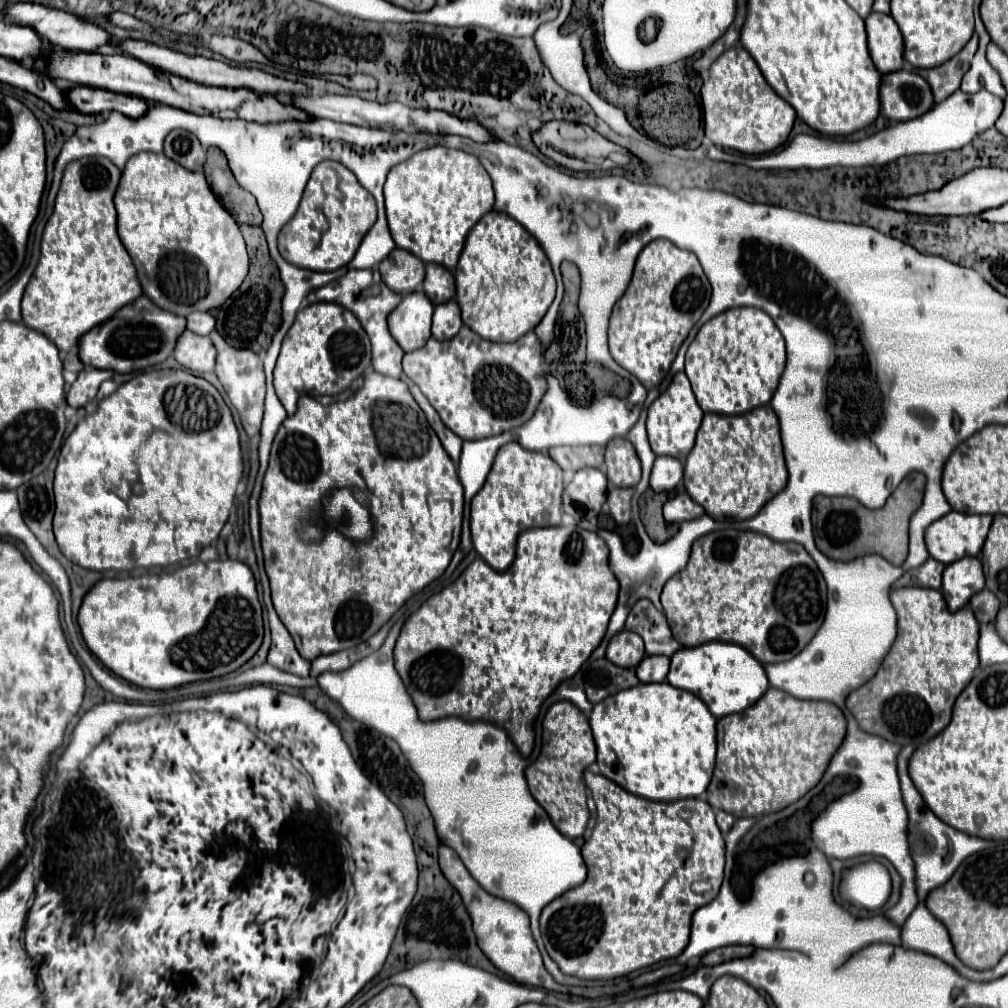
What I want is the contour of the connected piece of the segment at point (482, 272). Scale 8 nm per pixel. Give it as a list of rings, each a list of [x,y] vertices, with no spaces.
[[[497,210],[485,214],[469,232],[455,280],[463,324],[493,342],[515,342],[531,332],[555,298],[555,276],[545,252],[519,222]]]

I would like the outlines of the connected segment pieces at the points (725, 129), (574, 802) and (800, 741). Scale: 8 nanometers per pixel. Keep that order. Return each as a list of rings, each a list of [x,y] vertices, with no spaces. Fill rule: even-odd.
[[[741,44],[727,50],[715,60],[715,64],[711,66],[711,78],[701,88],[701,100],[703,100],[703,114],[705,114],[705,136],[715,146],[733,148],[743,154],[765,154],[765,152],[773,152],[775,148],[783,146],[795,122],[795,110],[783,98],[779,98],[775,90],[771,90],[759,66],[755,64],[751,54]]]
[[[555,702],[543,718],[543,746],[539,758],[527,766],[525,776],[533,798],[545,808],[555,828],[567,838],[583,836],[589,810],[583,772],[595,762],[595,742],[587,716],[571,702]]]
[[[769,688],[757,704],[717,722],[717,764],[707,802],[735,818],[779,812],[819,784],[845,734],[847,720],[835,704],[797,700]]]

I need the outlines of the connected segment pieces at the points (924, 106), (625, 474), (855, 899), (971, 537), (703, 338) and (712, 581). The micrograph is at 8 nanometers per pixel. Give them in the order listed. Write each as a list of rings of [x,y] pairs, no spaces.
[[[899,70],[883,76],[881,114],[891,120],[913,120],[933,108],[931,86],[911,70]]]
[[[613,438],[607,444],[605,466],[607,478],[613,486],[637,486],[637,482],[641,480],[641,462],[633,444],[627,438]]]
[[[875,860],[857,864],[843,872],[841,896],[843,900],[865,908],[879,910],[891,894],[891,876],[887,868]]]
[[[955,510],[949,512],[927,528],[925,542],[929,554],[943,564],[957,562],[965,556],[979,556],[991,522],[993,516],[969,516]]]
[[[731,308],[705,322],[693,338],[685,374],[705,412],[737,416],[771,400],[785,368],[785,340],[759,308]]]
[[[717,530],[695,540],[689,564],[667,582],[661,604],[679,644],[691,648],[711,640],[735,642],[747,648],[761,664],[771,664],[797,656],[811,642],[825,616],[827,586],[815,560],[801,544],[775,542],[749,530]]]

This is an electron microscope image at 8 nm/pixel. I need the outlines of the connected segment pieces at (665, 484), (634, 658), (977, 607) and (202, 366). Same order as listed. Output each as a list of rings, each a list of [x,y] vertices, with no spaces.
[[[659,456],[651,472],[651,488],[655,492],[673,490],[683,478],[683,462],[671,456]]]
[[[629,630],[615,634],[607,646],[609,662],[621,668],[635,668],[643,660],[643,656],[645,656],[643,640],[639,638],[639,634]]]
[[[983,590],[971,598],[969,608],[975,612],[975,616],[981,624],[987,624],[987,622],[993,622],[997,618],[1001,602],[997,600],[995,594],[991,594],[989,590]]]
[[[191,330],[183,332],[183,338],[179,338],[179,346],[175,346],[175,360],[185,366],[191,372],[211,372],[215,368],[215,346],[209,336],[199,336]]]

